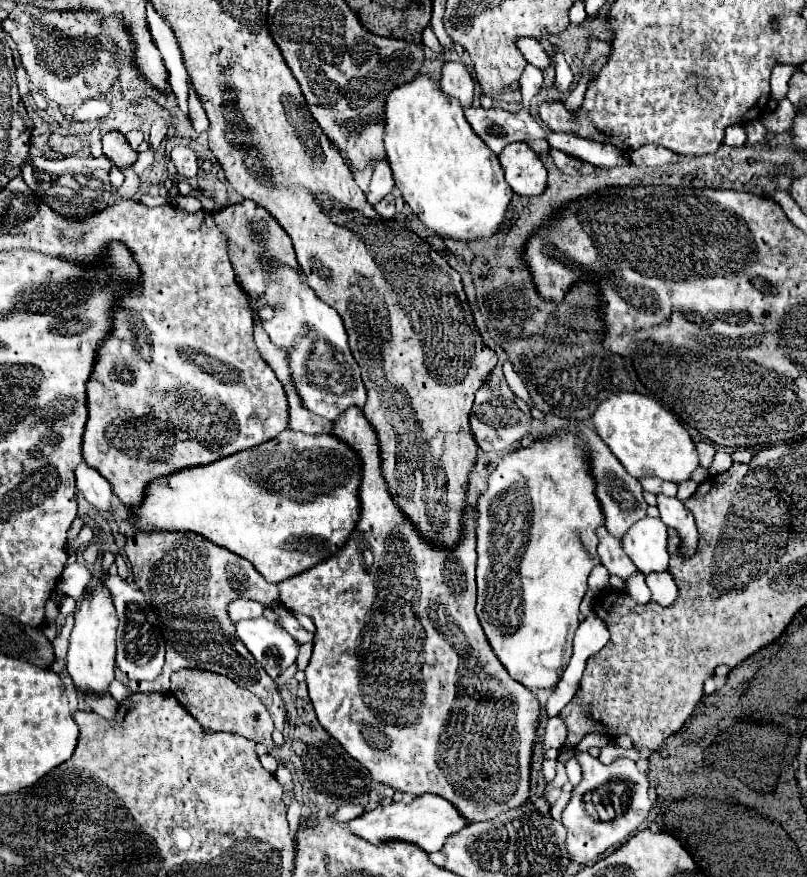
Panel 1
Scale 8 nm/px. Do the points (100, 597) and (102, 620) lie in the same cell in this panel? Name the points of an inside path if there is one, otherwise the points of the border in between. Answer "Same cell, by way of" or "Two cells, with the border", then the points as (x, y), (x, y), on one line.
Same cell, by way of (98, 609)

